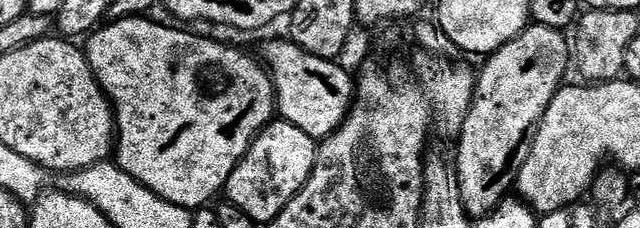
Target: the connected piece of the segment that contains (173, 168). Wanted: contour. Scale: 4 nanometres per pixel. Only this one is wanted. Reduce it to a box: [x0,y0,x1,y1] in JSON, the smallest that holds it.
[83,16,274,208]

